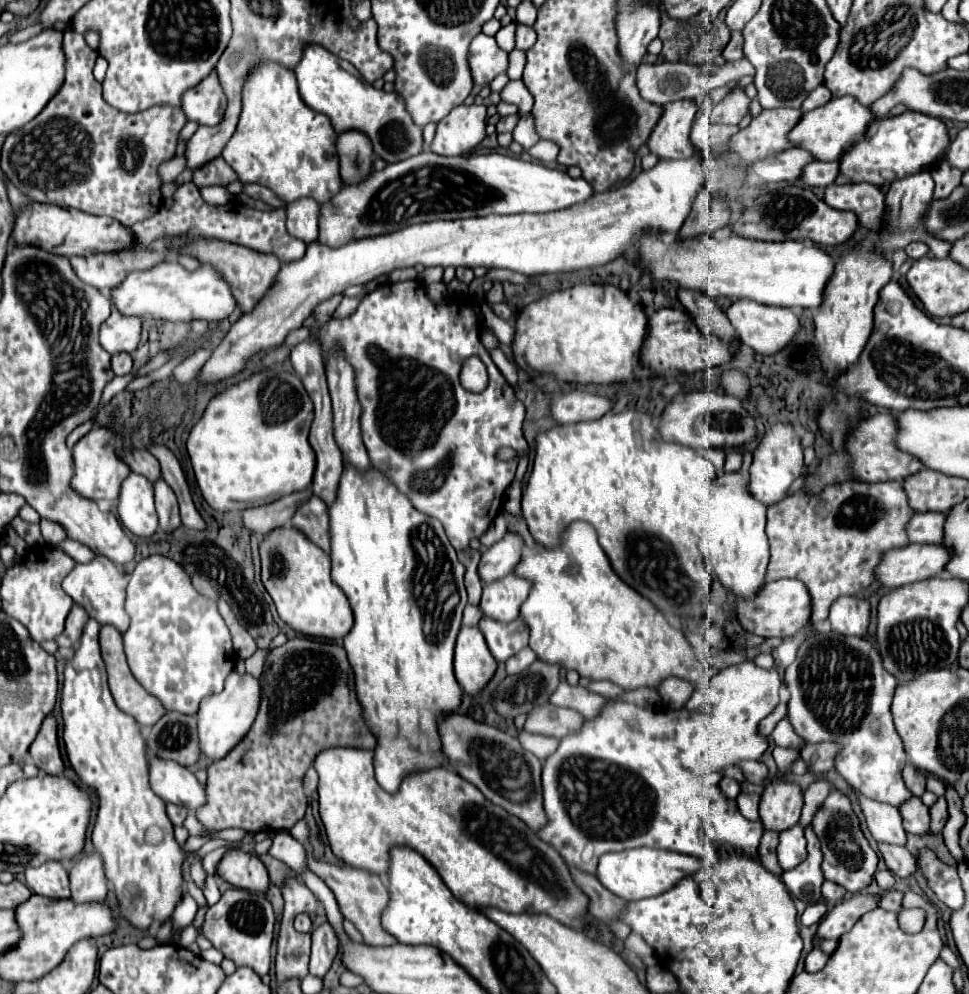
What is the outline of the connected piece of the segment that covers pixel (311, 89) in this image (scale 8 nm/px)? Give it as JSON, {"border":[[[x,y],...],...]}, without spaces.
{"border":[[[314,43],[304,45],[302,59],[296,65],[294,73],[304,103],[310,109],[328,115],[336,133],[346,131],[348,127],[366,131],[374,145],[374,153],[380,155],[386,163],[396,163],[422,151],[422,129],[412,123],[404,99],[396,93],[374,89],[372,83],[366,83],[350,63],[332,55],[324,47]]]}

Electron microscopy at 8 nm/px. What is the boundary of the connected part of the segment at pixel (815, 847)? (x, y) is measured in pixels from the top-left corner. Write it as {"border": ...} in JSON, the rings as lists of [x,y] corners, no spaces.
{"border":[[[812,825],[804,827],[804,833],[806,833],[806,841],[808,841],[808,859],[804,863],[800,863],[800,867],[794,867],[792,871],[786,871],[782,875],[782,881],[788,887],[788,891],[792,895],[796,895],[798,899],[804,899],[802,895],[820,895],[820,887],[824,883],[824,877],[820,871],[822,851],[820,851],[818,837],[816,837]]]}

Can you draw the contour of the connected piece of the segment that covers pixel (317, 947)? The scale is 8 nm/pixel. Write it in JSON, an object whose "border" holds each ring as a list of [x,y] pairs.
{"border":[[[322,923],[318,929],[312,931],[312,955],[310,955],[310,975],[314,977],[324,977],[332,961],[338,955],[336,947],[336,935],[330,923]]]}

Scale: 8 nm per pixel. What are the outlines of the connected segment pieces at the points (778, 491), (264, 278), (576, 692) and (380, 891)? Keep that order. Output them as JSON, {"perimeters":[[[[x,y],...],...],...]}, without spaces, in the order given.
{"perimeters":[[[[776,423],[768,429],[768,433],[754,449],[754,461],[750,467],[750,493],[766,507],[772,507],[788,497],[788,489],[802,475],[802,469],[804,461],[802,461],[802,447],[798,433],[790,425]]],[[[200,239],[200,243],[192,243],[192,247],[184,247],[182,253],[196,257],[200,263],[214,265],[216,271],[228,277],[232,283],[232,293],[236,295],[238,307],[244,313],[250,313],[258,305],[258,301],[268,293],[268,289],[276,283],[278,271],[282,267],[282,261],[272,253],[260,253],[260,251],[232,245],[232,243],[212,243],[210,239]]],[[[560,677],[560,683],[558,687],[554,689],[552,697],[550,697],[550,703],[556,705],[556,707],[568,707],[568,709],[574,709],[578,713],[582,713],[584,717],[592,717],[596,715],[596,711],[600,711],[600,705],[604,705],[608,699],[596,695],[596,693],[590,693],[588,689],[576,685],[568,685],[564,677]]],[[[300,819],[292,829],[290,829],[290,835],[302,843],[302,847],[306,849],[306,861],[308,861],[308,867],[312,873],[316,873],[330,889],[332,893],[336,895],[336,901],[338,901],[338,907],[340,907],[340,913],[344,915],[344,919],[352,921],[354,927],[364,935],[364,941],[368,945],[376,945],[376,947],[388,947],[388,945],[394,945],[396,943],[396,937],[388,935],[382,927],[380,927],[380,911],[384,907],[384,903],[388,903],[388,889],[386,885],[382,883],[382,879],[366,869],[356,869],[356,867],[350,867],[346,863],[342,865],[332,865],[332,863],[326,863],[322,859],[318,859],[312,851],[312,845],[310,845],[310,831],[308,831],[308,825],[304,819]]]]}

